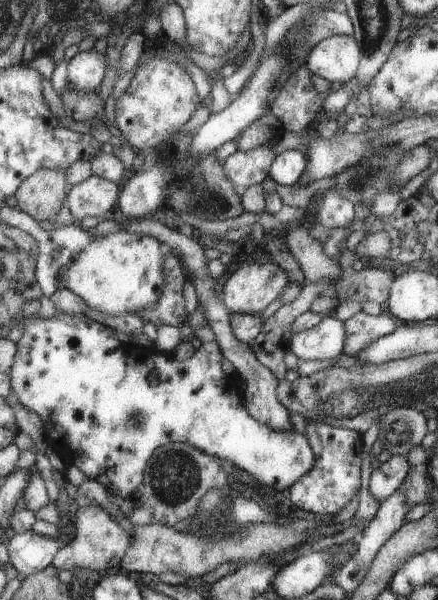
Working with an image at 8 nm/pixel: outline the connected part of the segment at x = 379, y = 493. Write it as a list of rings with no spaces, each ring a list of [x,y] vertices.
[[[391,455],[389,460],[381,463],[377,470],[372,472],[370,492],[378,502],[383,502],[401,486],[407,476],[410,466],[405,455]]]

